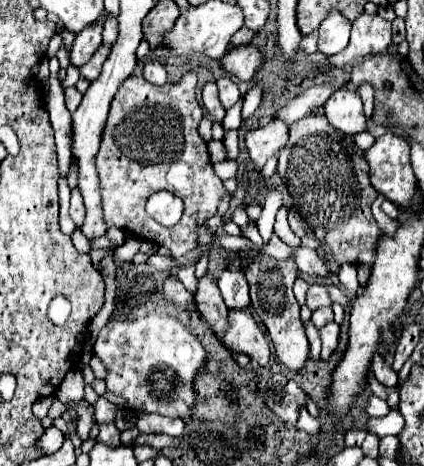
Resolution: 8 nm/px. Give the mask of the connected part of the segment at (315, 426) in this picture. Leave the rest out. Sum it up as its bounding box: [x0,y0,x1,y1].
[296,407,322,435]

